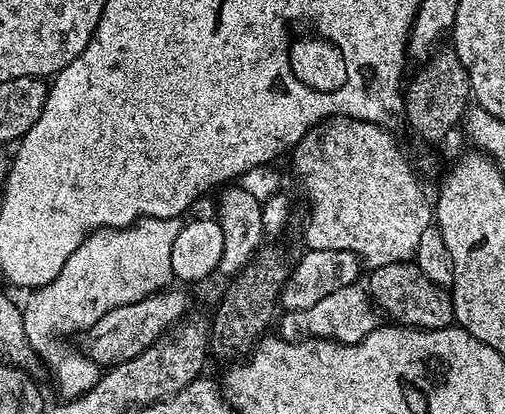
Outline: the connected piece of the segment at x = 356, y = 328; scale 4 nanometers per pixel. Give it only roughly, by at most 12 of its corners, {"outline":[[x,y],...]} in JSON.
{"outline":[[352,283],[285,311],[280,338],[361,343],[383,319]]}

